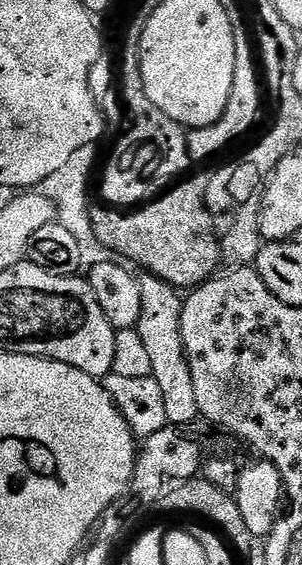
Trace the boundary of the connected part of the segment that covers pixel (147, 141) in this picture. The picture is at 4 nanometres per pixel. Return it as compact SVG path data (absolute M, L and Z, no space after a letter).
M141 73L120 75L120 85L134 124L115 145L106 163L106 172L102 175L102 195L106 198L103 200L115 208L130 209L163 194L164 188L179 178L183 164L186 164L183 140L187 132L163 111L156 109L156 105L152 105L148 93L144 93L144 77Z

